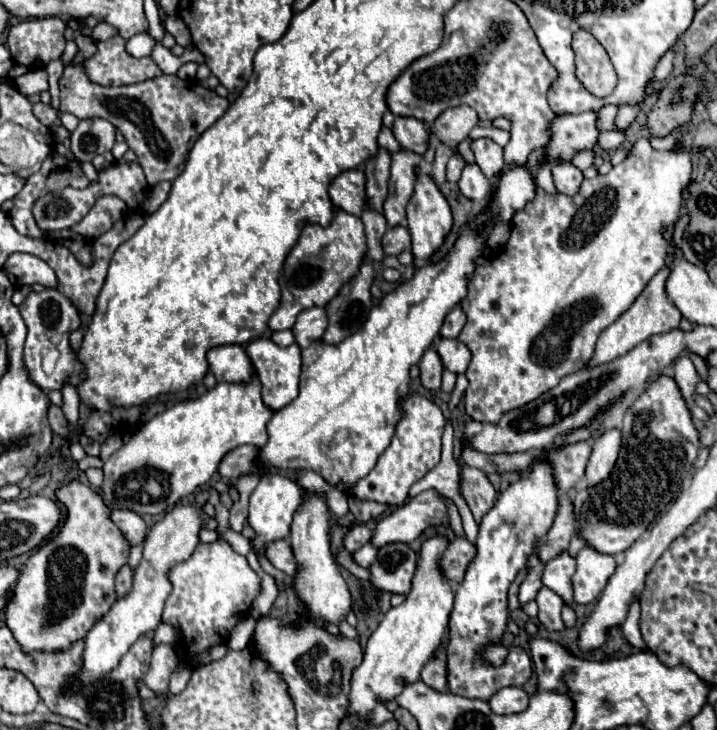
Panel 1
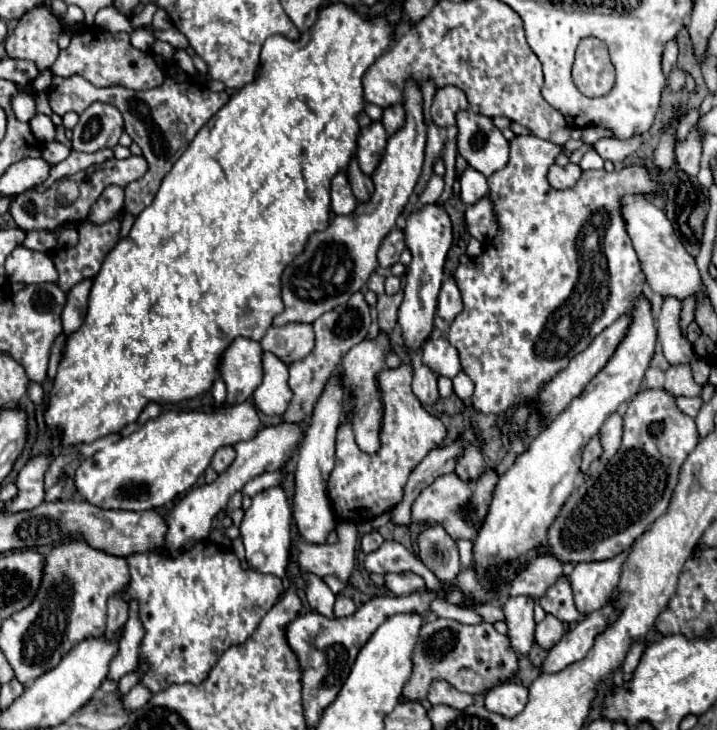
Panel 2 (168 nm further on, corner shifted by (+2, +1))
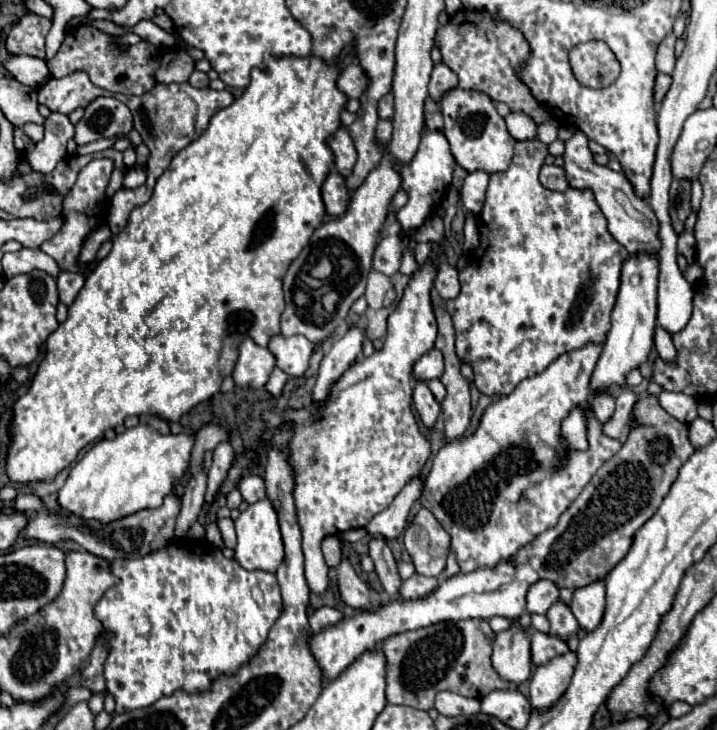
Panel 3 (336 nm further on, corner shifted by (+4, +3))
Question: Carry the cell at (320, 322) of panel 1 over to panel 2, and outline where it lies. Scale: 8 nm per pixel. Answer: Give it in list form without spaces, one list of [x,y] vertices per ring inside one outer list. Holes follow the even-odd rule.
[[[290,323],[286,327],[270,327],[260,341],[264,351],[278,355],[284,363],[292,365],[304,359],[314,349],[314,331],[310,325]]]

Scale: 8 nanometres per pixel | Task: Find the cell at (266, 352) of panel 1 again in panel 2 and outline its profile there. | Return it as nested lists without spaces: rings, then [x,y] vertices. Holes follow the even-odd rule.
[[[264,353],[264,381],[254,391],[254,405],[266,415],[282,415],[292,399],[288,365],[272,353]]]

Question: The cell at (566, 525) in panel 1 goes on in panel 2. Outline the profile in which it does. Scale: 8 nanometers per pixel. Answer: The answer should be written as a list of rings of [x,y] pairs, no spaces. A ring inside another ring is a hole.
[[[532,555],[522,561],[524,569],[510,583],[510,597],[524,595],[538,601],[562,577],[562,563],[550,555]]]

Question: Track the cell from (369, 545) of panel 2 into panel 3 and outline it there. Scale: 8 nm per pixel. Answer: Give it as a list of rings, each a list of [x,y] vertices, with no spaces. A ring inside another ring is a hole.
[[[372,537],[370,539],[370,557],[376,565],[376,573],[382,581],[382,587],[384,591],[396,599],[398,597],[398,587],[400,587],[400,577],[398,577],[398,571],[396,571],[396,561],[392,557],[392,551],[386,543],[386,539],[380,539],[380,537]]]

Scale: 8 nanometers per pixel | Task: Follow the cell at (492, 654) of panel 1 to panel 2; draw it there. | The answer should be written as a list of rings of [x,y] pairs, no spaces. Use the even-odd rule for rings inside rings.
[[[430,615],[420,629],[412,663],[412,675],[402,689],[402,695],[408,701],[418,703],[426,699],[434,681],[448,681],[462,693],[482,695],[494,685],[500,685],[500,681],[514,679],[518,673],[518,657],[512,653],[506,635],[500,635],[492,623],[462,625],[458,621],[442,619],[436,615]]]

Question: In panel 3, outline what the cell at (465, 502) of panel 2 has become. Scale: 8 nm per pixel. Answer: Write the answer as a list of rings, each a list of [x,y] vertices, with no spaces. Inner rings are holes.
[[[588,343],[580,349],[564,353],[558,357],[544,373],[524,379],[510,395],[500,397],[482,415],[480,427],[474,435],[460,441],[444,445],[424,481],[424,491],[420,497],[422,507],[434,513],[442,527],[452,537],[452,551],[458,553],[460,571],[468,573],[480,567],[494,567],[500,559],[510,559],[520,547],[530,543],[538,533],[556,525],[560,513],[578,497],[584,485],[608,461],[622,443],[602,435],[602,425],[588,415],[588,437],[590,449],[580,453],[562,453],[560,449],[560,421],[574,407],[590,409],[590,375],[602,353],[602,343]]]

